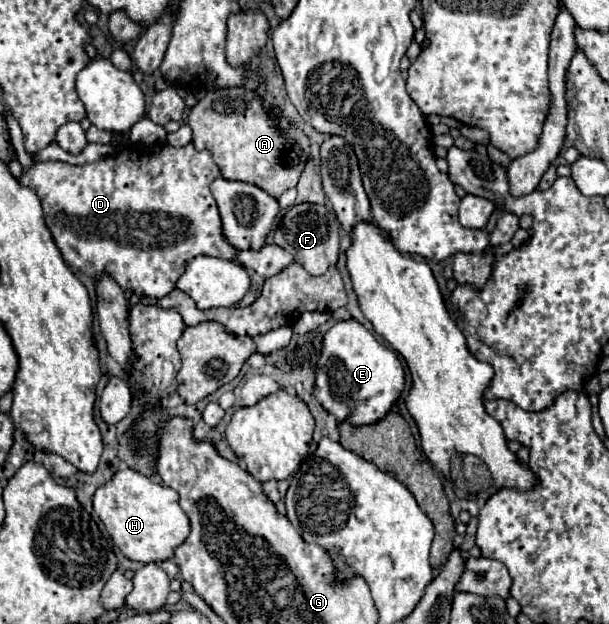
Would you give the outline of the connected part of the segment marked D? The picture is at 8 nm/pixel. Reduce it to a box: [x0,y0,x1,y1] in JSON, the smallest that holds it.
[19,142,239,298]

